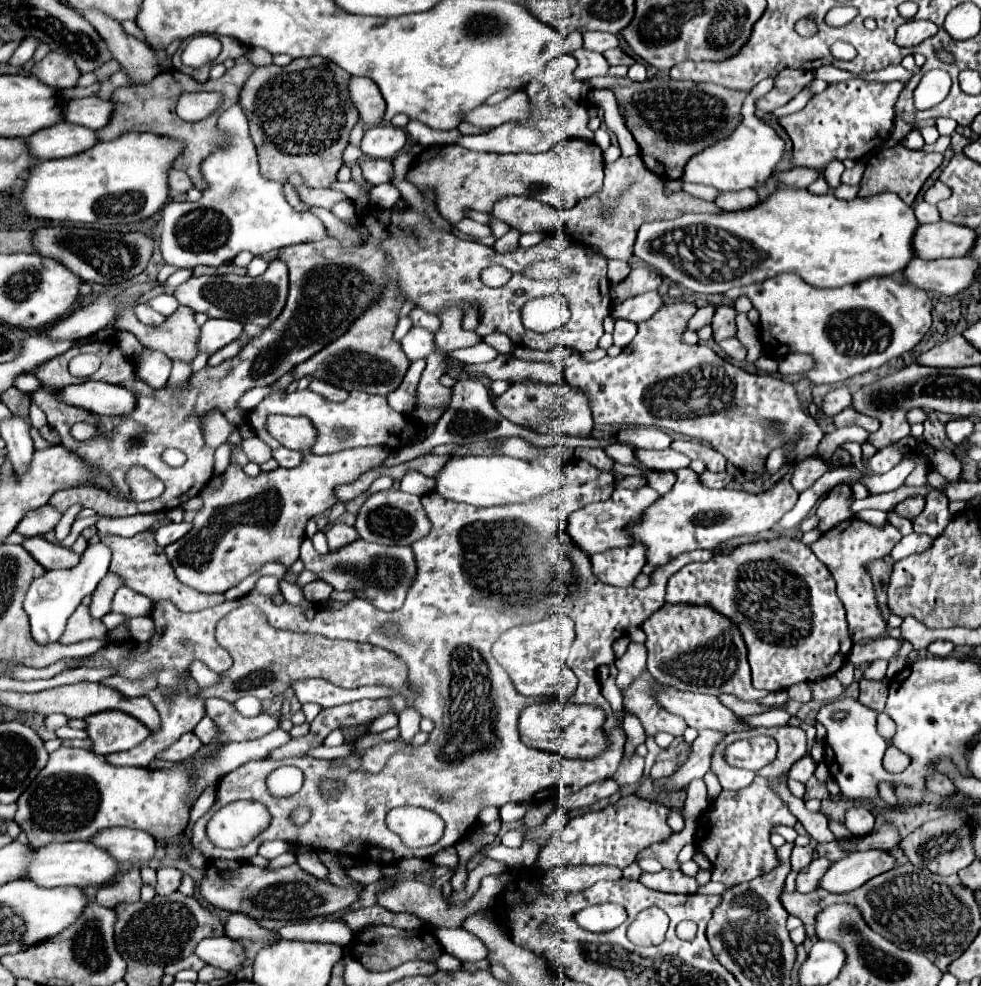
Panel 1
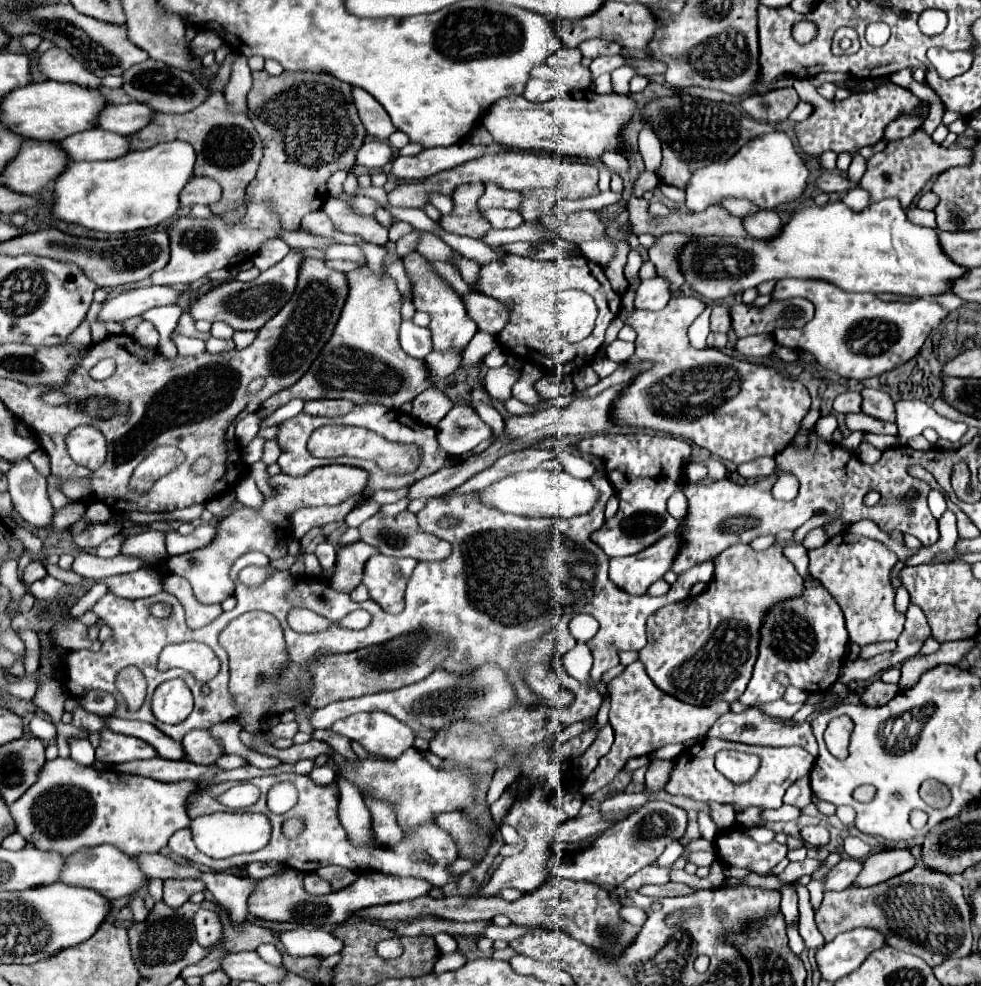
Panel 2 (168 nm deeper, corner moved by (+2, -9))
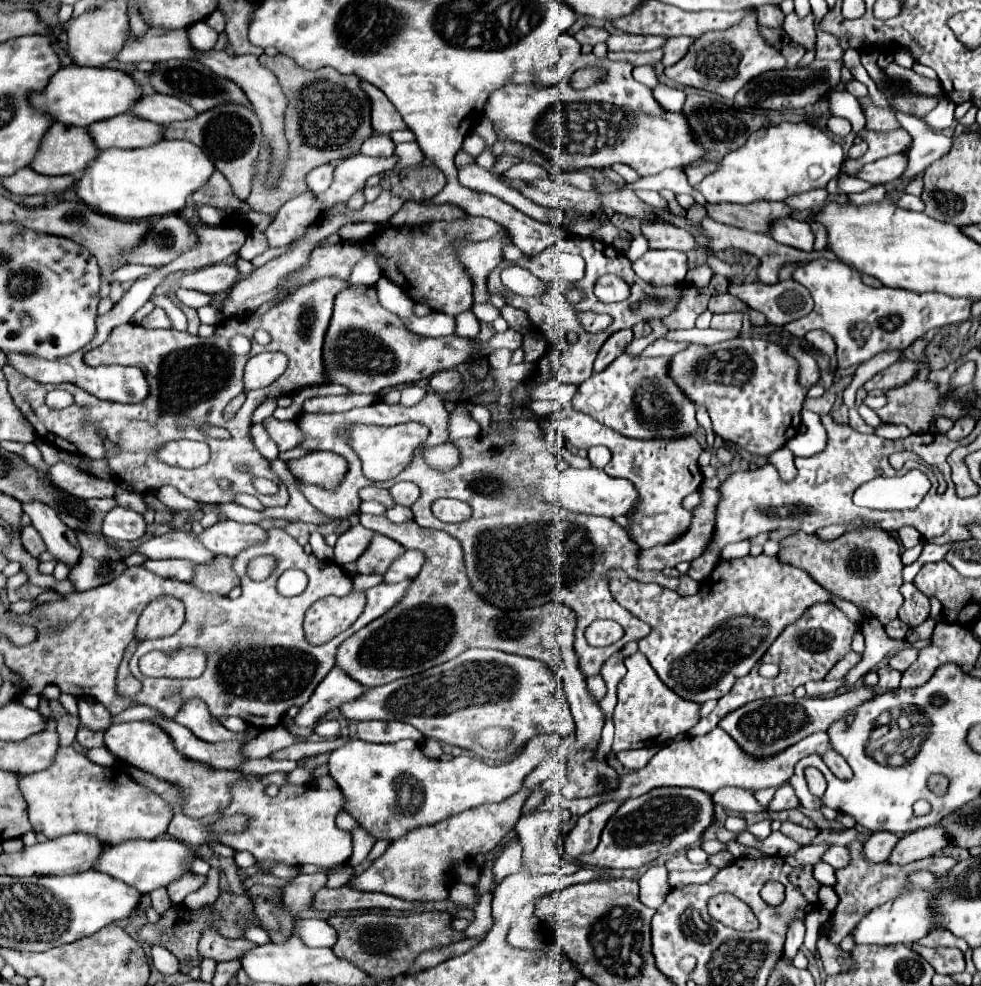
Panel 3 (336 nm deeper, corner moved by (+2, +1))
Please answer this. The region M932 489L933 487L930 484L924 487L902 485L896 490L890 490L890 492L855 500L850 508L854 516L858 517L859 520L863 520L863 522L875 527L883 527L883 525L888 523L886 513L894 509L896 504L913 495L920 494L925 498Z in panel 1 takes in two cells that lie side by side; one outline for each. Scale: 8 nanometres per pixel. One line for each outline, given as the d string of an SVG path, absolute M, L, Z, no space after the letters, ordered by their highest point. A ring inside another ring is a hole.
M930 484L928 486L899 486L899 488L896 488L896 490L893 490L890 492L885 492L882 494L877 494L876 496L867 496L866 498L860 498L860 500L853 501L852 506L850 507L853 514L857 514L858 512L861 512L862 510L866 509L877 509L882 510L883 512L889 512L889 510L892 510L895 508L896 504L899 504L900 502L904 501L907 497L912 497L913 495L922 495L924 498L928 496L928 492L932 490L933 487L931 487Z
M864 509L857 514L854 514L855 517L858 517L859 520L863 520L867 524L870 524L875 527L883 527L883 525L888 523L887 520L887 512L883 512L882 510L873 510L873 509Z

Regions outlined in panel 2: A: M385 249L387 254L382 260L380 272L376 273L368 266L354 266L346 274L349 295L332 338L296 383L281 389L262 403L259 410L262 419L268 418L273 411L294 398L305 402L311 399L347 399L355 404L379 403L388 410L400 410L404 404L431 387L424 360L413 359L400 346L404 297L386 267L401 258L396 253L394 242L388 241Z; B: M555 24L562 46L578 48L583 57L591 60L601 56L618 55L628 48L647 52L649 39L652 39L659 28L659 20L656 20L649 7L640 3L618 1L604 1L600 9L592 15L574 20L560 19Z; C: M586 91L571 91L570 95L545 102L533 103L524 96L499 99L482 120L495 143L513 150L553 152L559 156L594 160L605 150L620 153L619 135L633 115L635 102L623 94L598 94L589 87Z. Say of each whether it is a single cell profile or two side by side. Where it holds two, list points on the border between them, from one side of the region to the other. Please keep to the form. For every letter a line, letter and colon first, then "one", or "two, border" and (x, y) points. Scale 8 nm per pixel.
A: one
B: two, border (578, 47), (588, 38), (599, 37), (617, 42), (624, 49)
C: one

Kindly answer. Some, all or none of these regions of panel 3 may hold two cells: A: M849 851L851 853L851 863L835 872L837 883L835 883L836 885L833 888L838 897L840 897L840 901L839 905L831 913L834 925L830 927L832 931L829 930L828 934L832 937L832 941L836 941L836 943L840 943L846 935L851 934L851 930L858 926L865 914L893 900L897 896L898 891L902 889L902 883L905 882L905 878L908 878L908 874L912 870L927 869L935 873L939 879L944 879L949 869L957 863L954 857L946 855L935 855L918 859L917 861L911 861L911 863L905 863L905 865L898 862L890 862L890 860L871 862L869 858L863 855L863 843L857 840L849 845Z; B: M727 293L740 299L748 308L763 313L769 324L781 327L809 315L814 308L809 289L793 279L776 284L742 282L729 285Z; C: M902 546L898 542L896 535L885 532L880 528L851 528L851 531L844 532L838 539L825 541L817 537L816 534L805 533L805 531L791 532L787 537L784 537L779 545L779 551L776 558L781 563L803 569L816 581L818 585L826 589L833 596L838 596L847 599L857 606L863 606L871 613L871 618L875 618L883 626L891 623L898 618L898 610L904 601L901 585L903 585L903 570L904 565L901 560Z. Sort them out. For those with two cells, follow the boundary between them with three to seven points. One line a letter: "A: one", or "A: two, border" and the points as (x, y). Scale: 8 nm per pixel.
A: one
B: one
C: one

